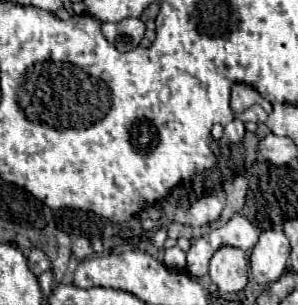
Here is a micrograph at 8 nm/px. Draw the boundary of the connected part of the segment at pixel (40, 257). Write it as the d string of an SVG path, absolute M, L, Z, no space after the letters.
M33 248L29 254L27 254L27 260L29 260L29 268L33 274L41 276L45 270L51 268L51 260L47 258L47 254L39 248Z

